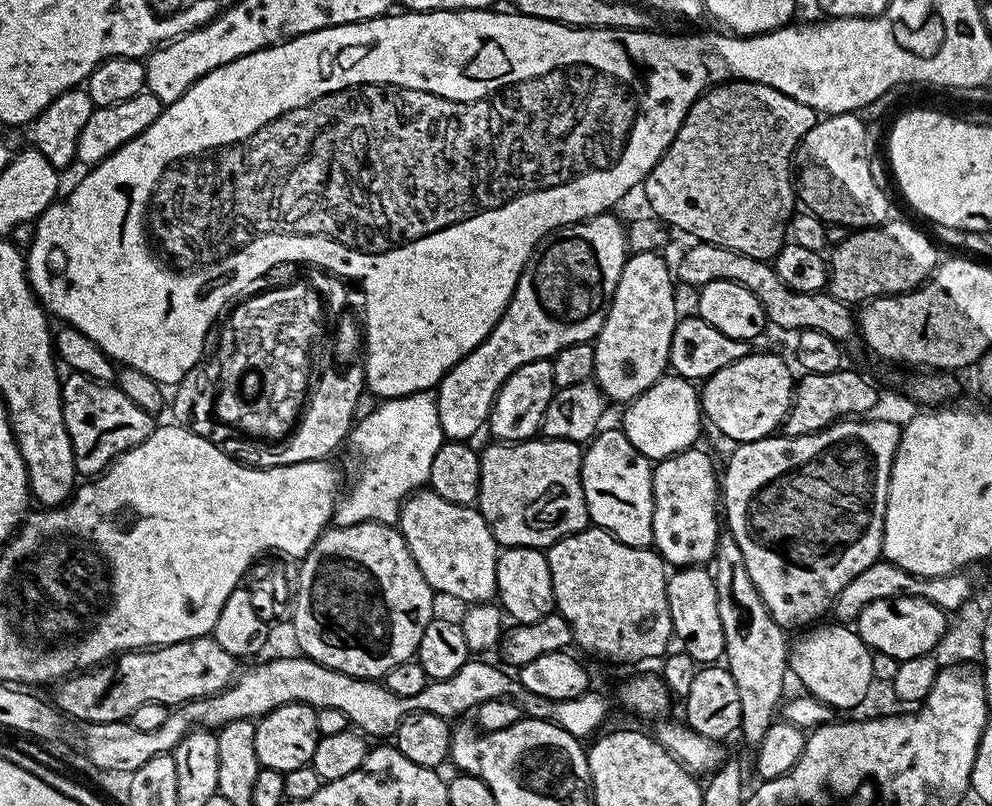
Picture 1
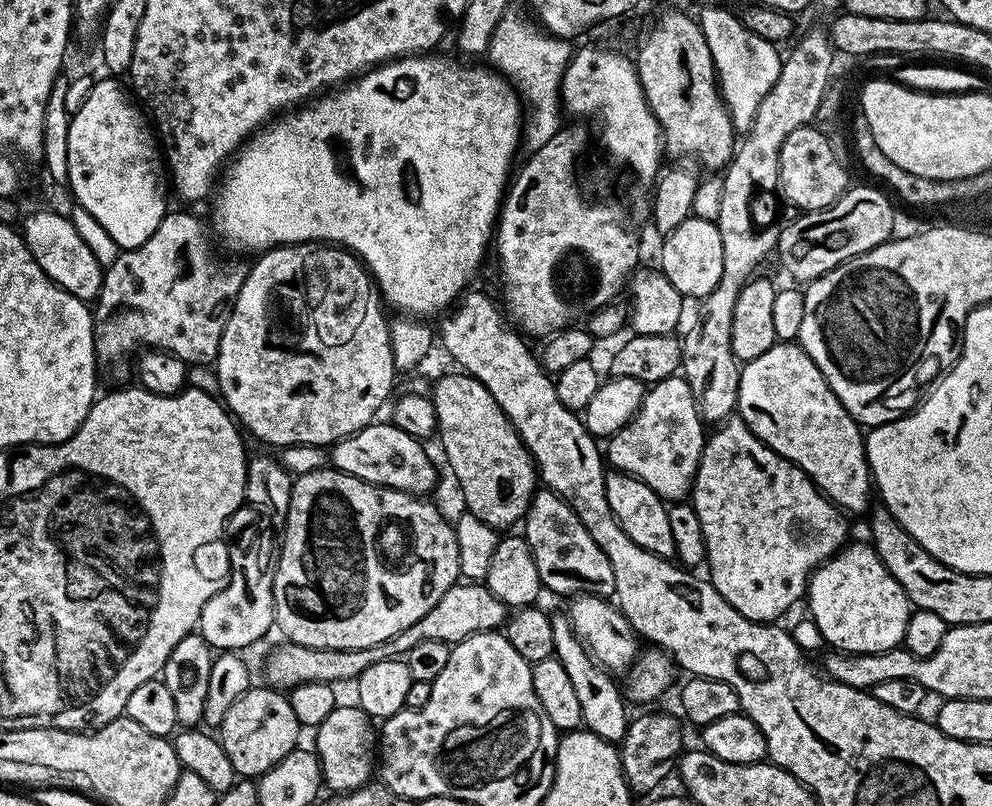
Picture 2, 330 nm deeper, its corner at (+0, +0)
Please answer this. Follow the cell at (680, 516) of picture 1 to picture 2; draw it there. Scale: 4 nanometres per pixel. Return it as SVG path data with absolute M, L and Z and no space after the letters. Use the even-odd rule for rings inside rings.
M677 374L651 385L645 391L642 406L636 411L632 421L622 430L607 437L606 460L615 471L627 472L628 475L641 480L646 486L650 486L650 490L654 490L654 494L661 500L680 502L691 493L692 483L696 481L696 471L702 458L705 439L706 425L700 418L694 390L690 390L683 375Z

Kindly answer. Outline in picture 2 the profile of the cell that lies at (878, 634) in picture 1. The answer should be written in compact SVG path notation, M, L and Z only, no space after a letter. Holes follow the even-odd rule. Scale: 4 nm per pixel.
M871 543L851 544L813 572L806 593L811 620L821 631L825 645L841 652L885 652L899 648L904 643L910 615L908 596L894 582L890 570L882 566Z

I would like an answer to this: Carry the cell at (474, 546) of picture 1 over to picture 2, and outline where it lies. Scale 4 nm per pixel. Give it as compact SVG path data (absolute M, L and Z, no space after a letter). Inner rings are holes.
M373 422L362 430L342 438L331 445L330 464L340 472L350 474L362 482L376 484L379 488L393 488L399 492L428 494L436 484L436 468L428 457L425 445L416 437L398 430L390 422Z

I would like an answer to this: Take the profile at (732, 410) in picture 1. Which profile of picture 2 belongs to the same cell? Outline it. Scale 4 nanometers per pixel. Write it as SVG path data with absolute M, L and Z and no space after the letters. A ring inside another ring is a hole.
M777 342L773 348L766 350L766 354L758 354L758 358L747 361L741 367L736 412L767 448L774 449L782 458L798 465L841 512L869 511L872 496L874 500L874 484L868 471L865 433L842 406L818 366L804 353L799 343Z

